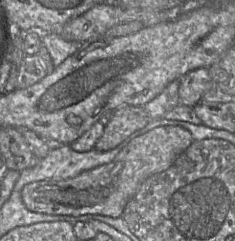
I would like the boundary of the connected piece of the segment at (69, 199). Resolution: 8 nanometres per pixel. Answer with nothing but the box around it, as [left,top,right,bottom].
[22,126,195,218]

